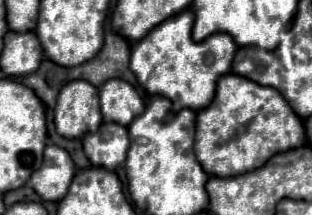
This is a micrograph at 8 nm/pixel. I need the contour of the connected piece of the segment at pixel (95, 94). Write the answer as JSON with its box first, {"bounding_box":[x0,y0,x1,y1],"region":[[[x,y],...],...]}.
{"bounding_box":[55,80,101,138],"region":[[[87,80],[65,84],[57,96],[55,126],[65,138],[81,138],[101,124],[99,90]]]}

